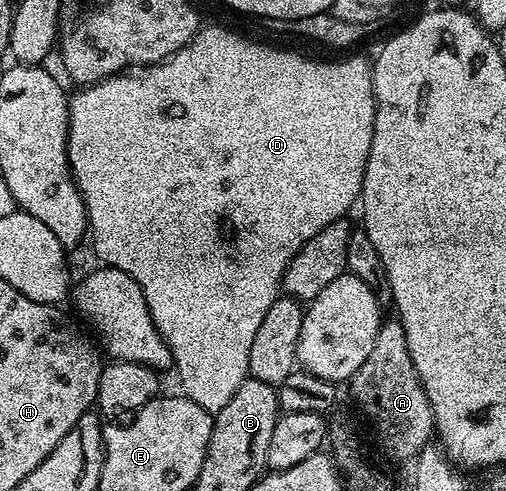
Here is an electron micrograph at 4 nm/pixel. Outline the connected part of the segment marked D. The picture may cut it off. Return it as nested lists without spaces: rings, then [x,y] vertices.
[[[219,25],[200,28],[195,38],[158,65],[124,71],[114,77],[106,77],[98,85],[88,85],[70,98],[71,114],[67,128],[67,158],[71,164],[71,176],[83,196],[87,208],[89,241],[95,244],[95,253],[104,266],[125,271],[143,288],[145,303],[155,326],[167,346],[171,348],[174,372],[179,372],[183,384],[182,396],[216,414],[237,395],[237,387],[249,374],[249,347],[265,311],[281,293],[283,272],[297,255],[297,251],[317,231],[329,227],[329,223],[344,220],[351,204],[360,200],[363,176],[369,159],[369,147],[375,134],[375,88],[371,82],[372,66],[363,57],[347,57],[344,61],[314,61],[287,49],[274,49],[259,41],[250,41],[231,29]]]

